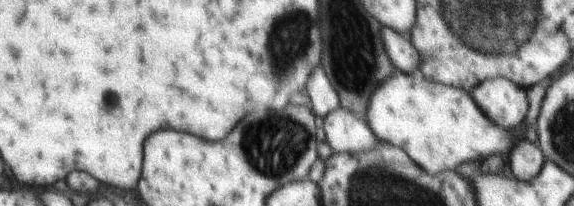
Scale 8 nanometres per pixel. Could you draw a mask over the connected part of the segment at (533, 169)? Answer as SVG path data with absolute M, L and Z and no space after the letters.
M524 139L512 147L508 161L510 161L510 169L512 169L514 177L520 181L534 179L540 173L542 163L544 163L540 149L536 145L532 145L530 141L524 141Z

